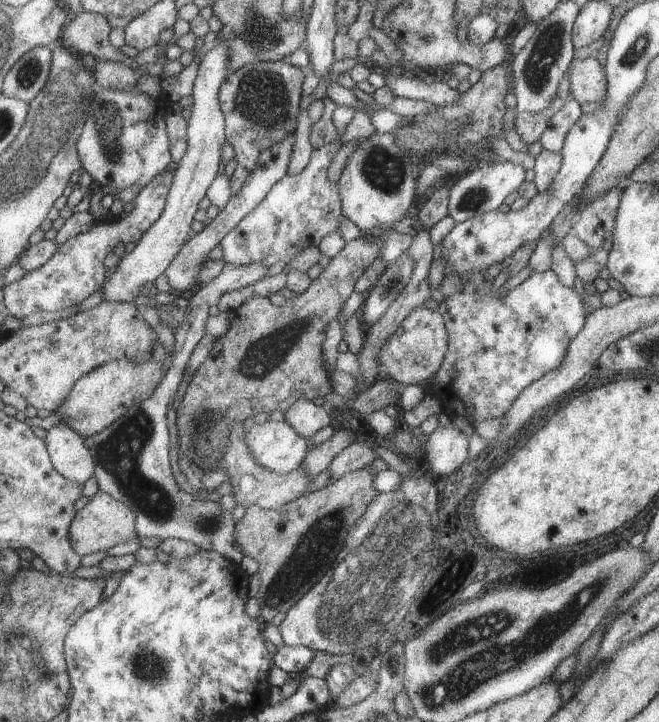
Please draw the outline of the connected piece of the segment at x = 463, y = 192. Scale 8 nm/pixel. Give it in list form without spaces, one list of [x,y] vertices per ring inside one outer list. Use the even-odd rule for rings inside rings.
[[[503,159],[482,162],[464,177],[454,180],[449,189],[447,216],[452,217],[456,223],[462,223],[470,218],[485,215],[489,211],[496,211],[504,203],[505,198],[522,184],[524,174],[526,170],[522,165],[514,165]]]

